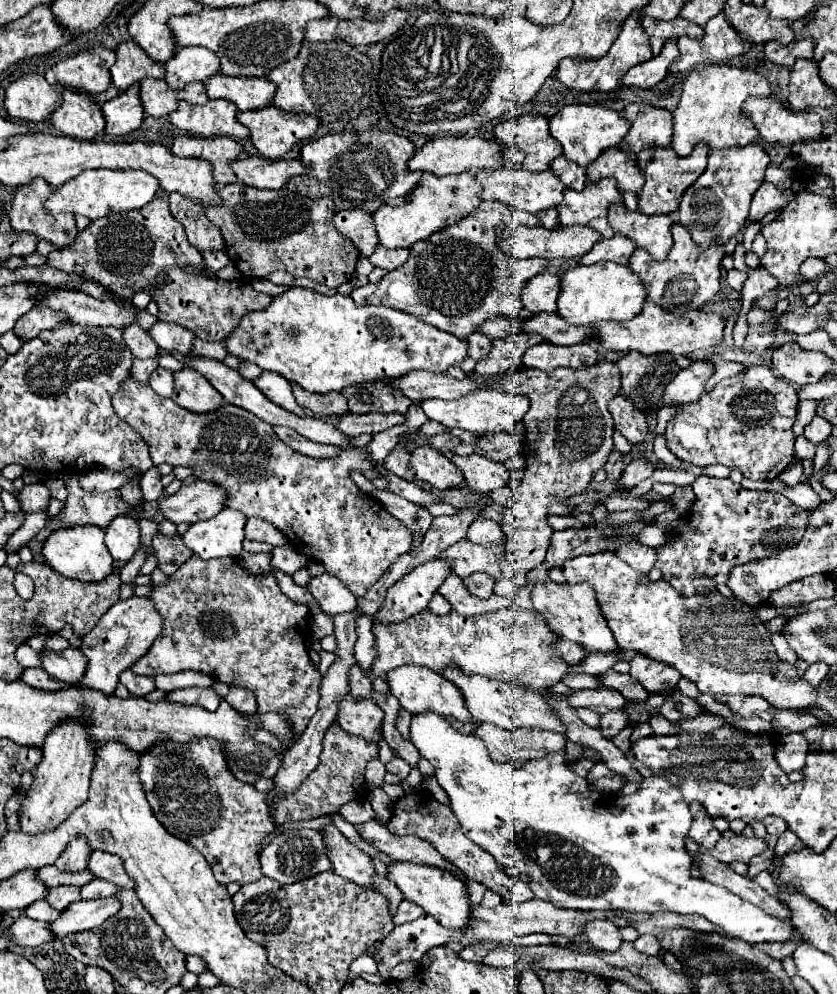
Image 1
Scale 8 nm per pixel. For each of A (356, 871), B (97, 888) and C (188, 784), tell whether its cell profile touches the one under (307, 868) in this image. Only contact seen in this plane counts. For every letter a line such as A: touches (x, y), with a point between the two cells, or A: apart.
A: touches (326, 850)
B: apart
C: touches (260, 862)

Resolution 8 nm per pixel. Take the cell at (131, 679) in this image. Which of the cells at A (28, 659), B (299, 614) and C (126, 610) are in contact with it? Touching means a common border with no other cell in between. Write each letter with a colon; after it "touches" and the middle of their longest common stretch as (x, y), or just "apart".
A: apart
B: touches (141, 674)
C: touches (122, 672)

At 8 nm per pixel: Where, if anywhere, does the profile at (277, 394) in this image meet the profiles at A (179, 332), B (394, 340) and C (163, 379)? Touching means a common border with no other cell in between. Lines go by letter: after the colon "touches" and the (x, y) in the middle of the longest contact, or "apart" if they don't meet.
A: apart
B: touches (280, 375)
C: apart

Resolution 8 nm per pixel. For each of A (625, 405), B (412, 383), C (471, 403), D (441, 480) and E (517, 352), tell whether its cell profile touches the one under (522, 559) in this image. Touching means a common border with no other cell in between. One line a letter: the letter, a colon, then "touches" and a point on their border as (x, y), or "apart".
A: touches (609, 411)
B: touches (475, 380)
C: touches (514, 394)
D: apart
E: touches (497, 373)

